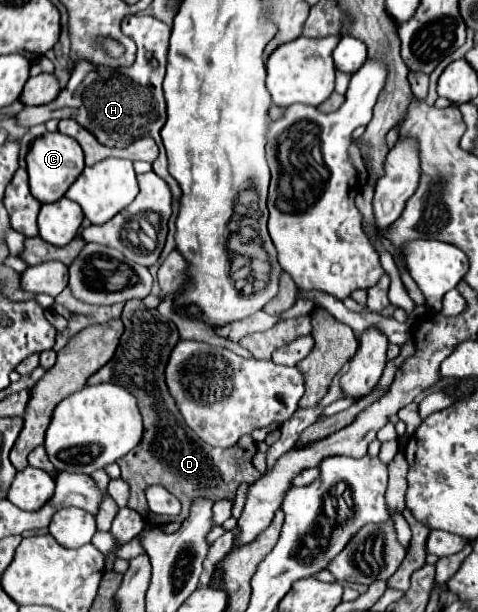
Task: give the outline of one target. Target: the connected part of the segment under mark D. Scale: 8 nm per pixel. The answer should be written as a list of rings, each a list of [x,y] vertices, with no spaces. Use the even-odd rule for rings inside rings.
[[[129,299],[125,303],[121,319],[125,331],[121,335],[119,349],[105,367],[101,367],[95,375],[89,377],[87,385],[105,381],[117,383],[131,391],[139,401],[139,411],[145,425],[143,441],[139,447],[135,447],[131,453],[117,461],[123,481],[127,481],[127,485],[131,487],[131,497],[127,505],[137,513],[143,513],[141,517],[147,523],[163,525],[169,521],[183,521],[189,515],[191,501],[199,495],[211,497],[215,501],[227,497],[233,499],[241,481],[251,483],[261,477],[261,473],[255,471],[255,467],[251,465],[251,459],[255,455],[255,441],[250,435],[244,435],[231,449],[211,447],[201,441],[183,421],[183,415],[179,413],[175,399],[171,397],[165,383],[165,365],[169,361],[171,349],[179,343],[179,331],[175,323],[163,319],[157,309],[145,307],[139,299]],[[149,485],[163,485],[167,491],[171,491],[181,501],[181,513],[177,517],[153,513],[145,501],[145,487]]]

